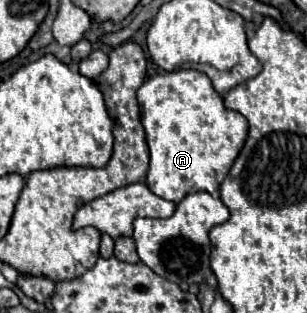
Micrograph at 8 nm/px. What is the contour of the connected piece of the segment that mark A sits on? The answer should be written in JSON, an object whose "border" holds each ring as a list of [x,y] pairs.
{"border":[[[198,70],[156,74],[140,86],[138,104],[150,148],[148,188],[170,202],[180,202],[186,194],[200,190],[216,198],[222,178],[226,178],[244,146],[248,134],[246,118],[228,110],[210,78]]]}

